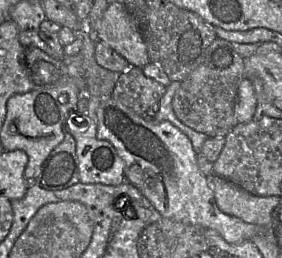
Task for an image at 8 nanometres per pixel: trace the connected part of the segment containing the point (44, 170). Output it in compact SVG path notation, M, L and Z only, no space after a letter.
M63 126L63 140L39 167L35 178L28 180L51 191L58 191L79 182L76 166L75 140Z

